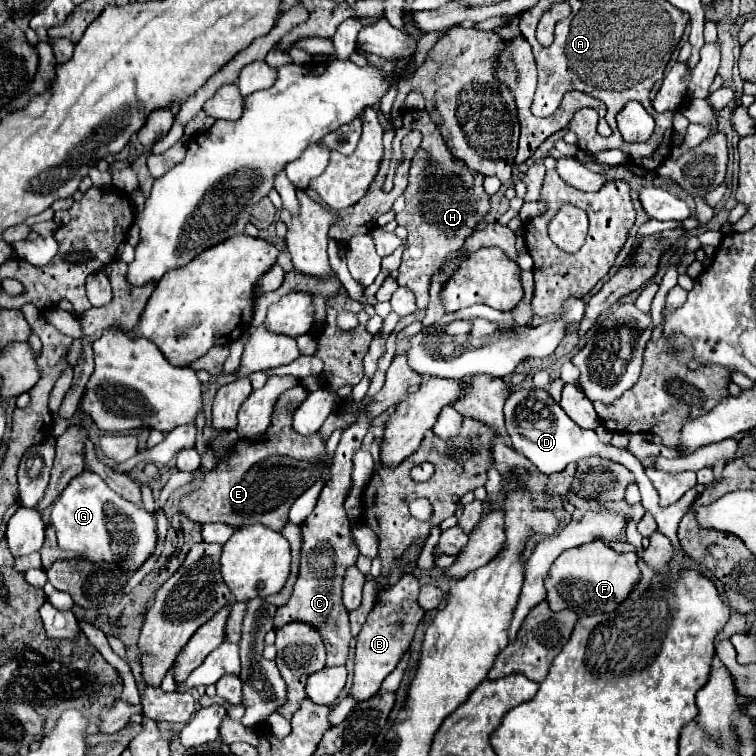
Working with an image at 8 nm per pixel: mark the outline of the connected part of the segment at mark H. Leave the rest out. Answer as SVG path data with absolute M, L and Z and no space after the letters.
M426 110L410 112L402 118L402 126L396 128L394 134L396 158L400 158L400 138L410 130L420 130L424 138L420 150L412 158L408 188L404 192L406 208L396 214L396 222L408 230L398 284L414 292L418 308L426 308L430 278L434 276L434 270L438 270L438 266L448 258L450 252L462 248L466 238L472 236L476 226L482 224L484 216L490 210L490 196L484 190L484 174L470 170L462 160L450 154L438 126L432 122Z

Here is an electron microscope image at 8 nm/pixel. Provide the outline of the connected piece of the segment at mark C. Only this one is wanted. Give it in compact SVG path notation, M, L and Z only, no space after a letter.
M361 410L354 425L346 428L342 433L342 440L334 452L332 462L332 480L324 484L320 498L316 502L314 512L302 524L302 558L300 558L300 572L294 584L294 592L286 606L280 606L274 616L274 628L280 628L292 620L302 620L320 628L328 658L326 666L342 666L348 658L348 644L350 644L350 626L348 626L348 610L342 606L342 578L344 570L352 566L358 558L358 548L350 532L350 520L344 512L344 500L350 490L350 470L353 467L353 456L362 446L362 440L368 431L371 419L367 411Z

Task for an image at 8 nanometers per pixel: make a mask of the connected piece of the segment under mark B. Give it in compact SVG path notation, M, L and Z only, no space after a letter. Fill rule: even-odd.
M404 574L396 586L380 592L376 606L372 608L366 624L362 626L362 630L358 634L356 664L354 664L354 686L350 690L358 700L372 698L378 692L382 680L396 668L400 658L406 654L406 650L414 638L416 626L420 624L420 620L424 616L424 610L416 602L418 588L420 588L420 582L412 574ZM398 620L404 624L400 630L394 628L394 622L398 622Z

